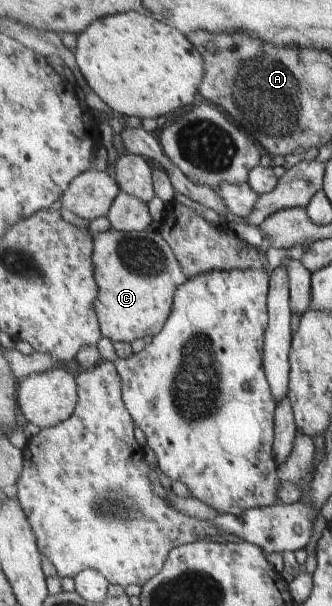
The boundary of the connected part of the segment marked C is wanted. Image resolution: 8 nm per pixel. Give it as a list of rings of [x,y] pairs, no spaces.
[[[111,228],[104,233],[94,234],[93,237],[95,246],[92,261],[95,266],[96,281],[100,286],[100,294],[97,297],[95,308],[100,320],[102,336],[107,337],[111,342],[130,343],[159,334],[168,321],[177,288],[187,283],[189,278],[183,272],[169,243],[159,230],[125,232]]]

